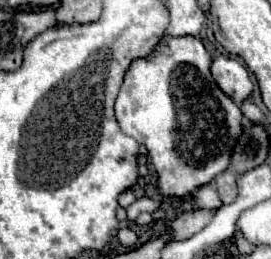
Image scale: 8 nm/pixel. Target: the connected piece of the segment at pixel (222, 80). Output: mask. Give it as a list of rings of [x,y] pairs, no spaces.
[[[217,56],[211,64],[211,74],[217,82],[217,86],[237,104],[241,106],[243,100],[249,98],[253,90],[253,82],[249,80],[247,68],[233,58],[227,56]]]

